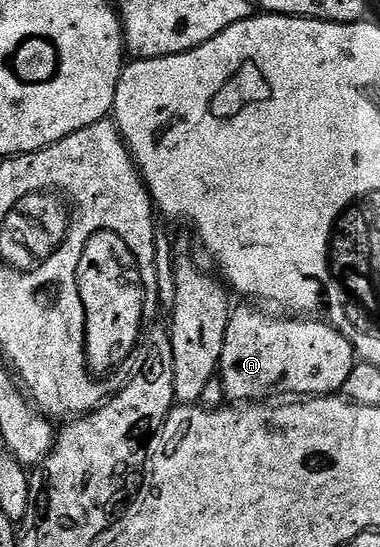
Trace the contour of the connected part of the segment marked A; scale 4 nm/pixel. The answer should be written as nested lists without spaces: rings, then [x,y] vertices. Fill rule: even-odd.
[[[242,303],[242,306],[235,308],[230,315],[228,331],[224,335],[224,351],[222,352],[222,364],[220,366],[220,381],[222,377],[222,389],[231,397],[234,403],[258,403],[263,399],[270,399],[273,393],[298,393],[299,398],[309,399],[312,397],[324,397],[337,394],[344,387],[344,379],[352,375],[352,367],[356,364],[356,354],[352,343],[340,331],[336,331],[325,320],[322,319],[286,319],[290,321],[258,321],[258,313],[249,309],[249,304]]]

